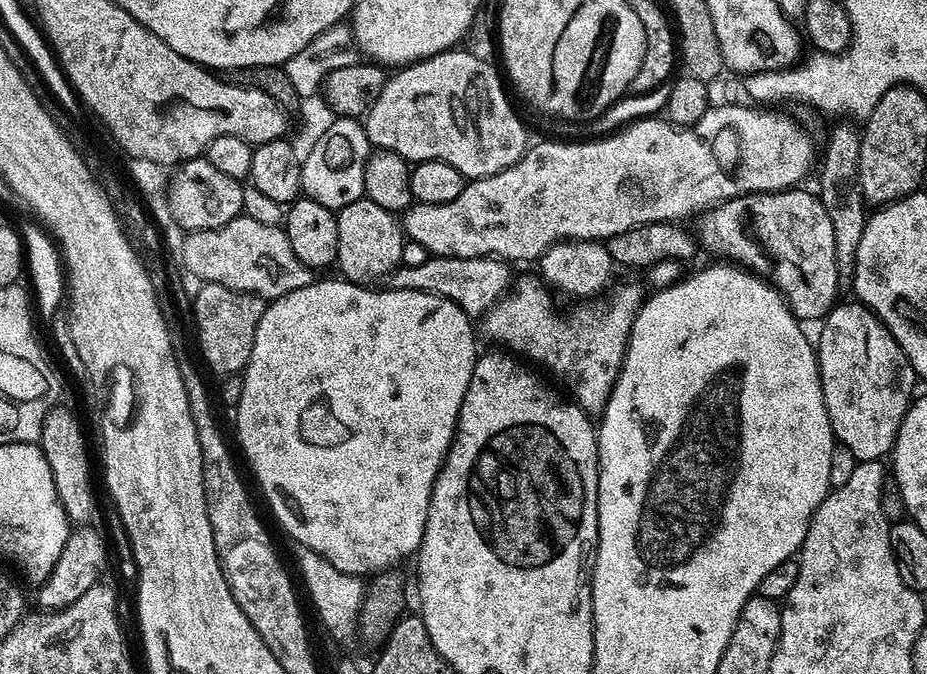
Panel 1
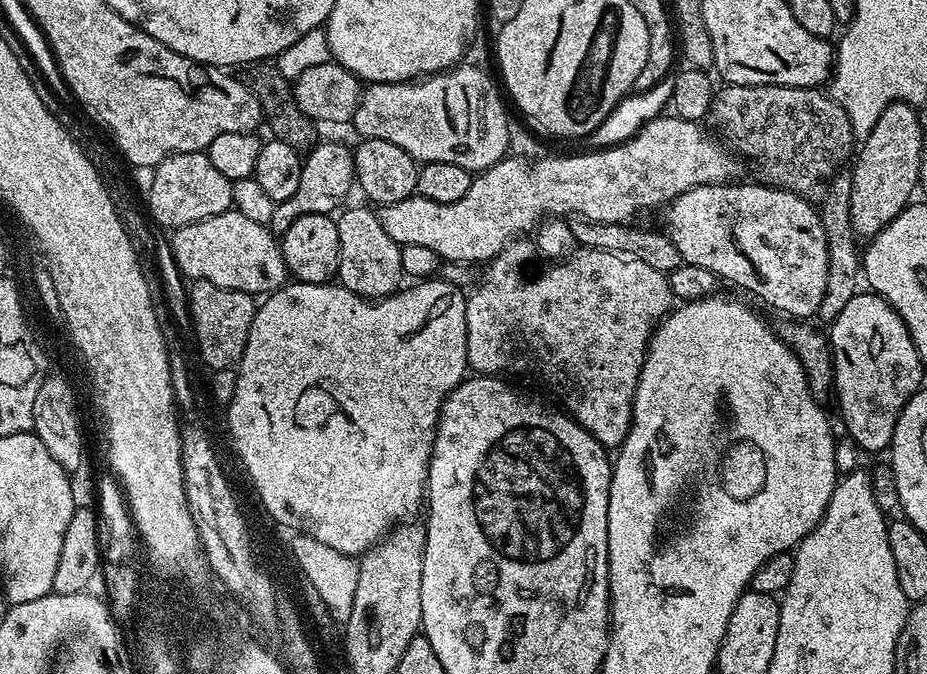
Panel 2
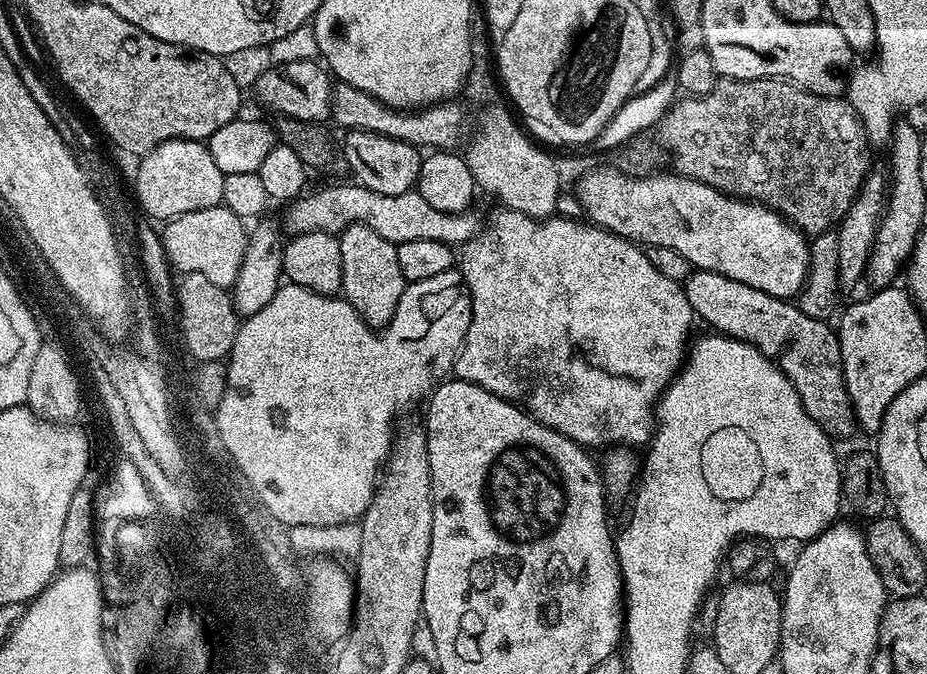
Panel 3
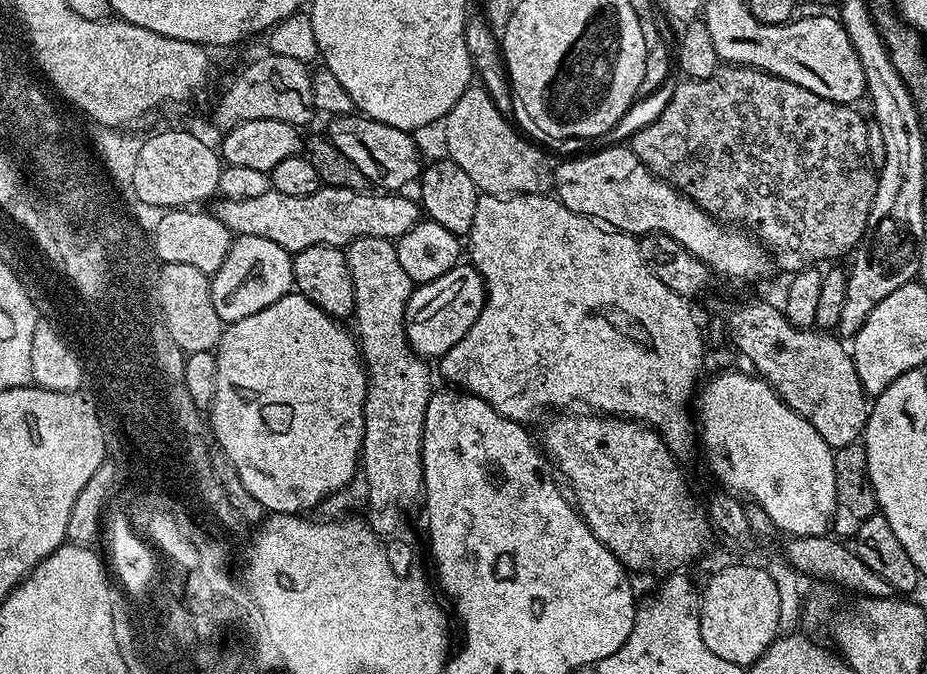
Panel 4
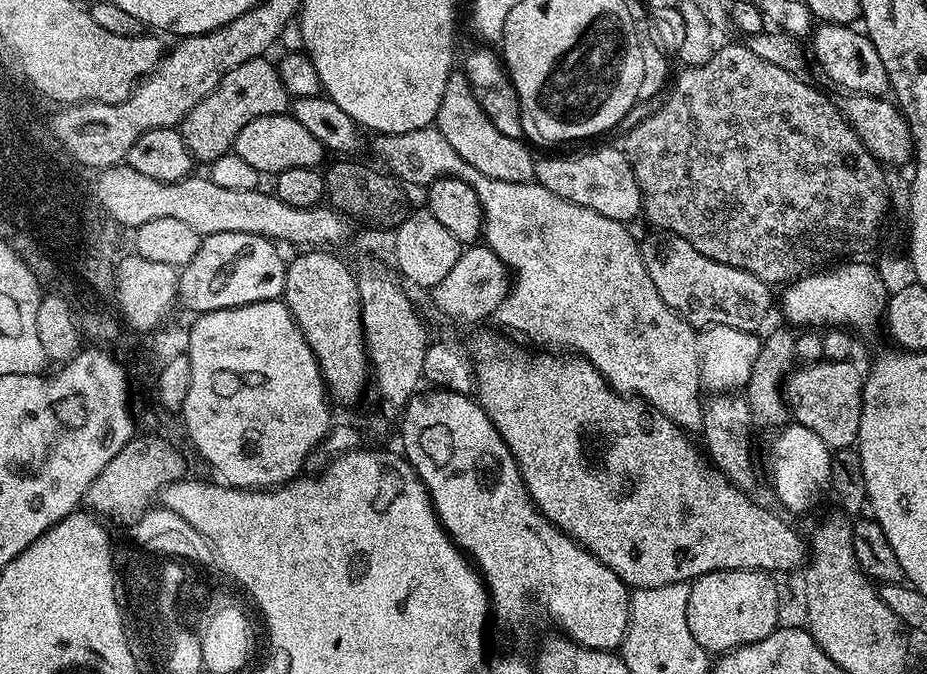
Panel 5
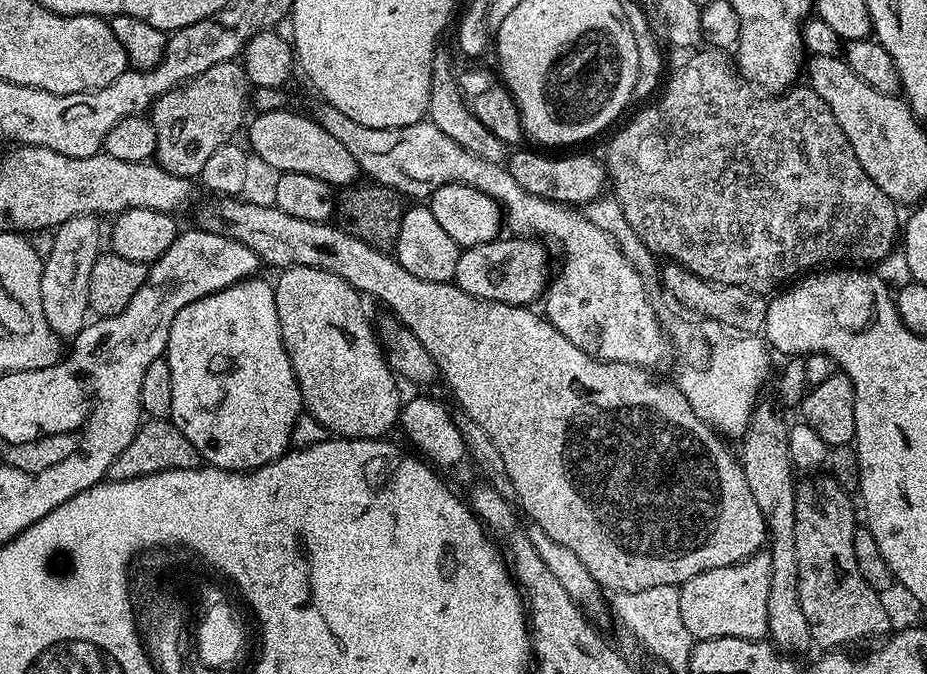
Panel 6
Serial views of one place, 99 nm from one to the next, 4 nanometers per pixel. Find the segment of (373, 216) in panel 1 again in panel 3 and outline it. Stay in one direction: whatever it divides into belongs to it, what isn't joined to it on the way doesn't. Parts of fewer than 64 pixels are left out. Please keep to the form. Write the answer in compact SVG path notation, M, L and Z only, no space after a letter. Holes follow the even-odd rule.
M351 224L339 233L338 239L342 250L343 299L358 310L368 327L383 329L394 318L406 287L402 266L398 266L396 245L386 242L382 234L374 234L365 224Z

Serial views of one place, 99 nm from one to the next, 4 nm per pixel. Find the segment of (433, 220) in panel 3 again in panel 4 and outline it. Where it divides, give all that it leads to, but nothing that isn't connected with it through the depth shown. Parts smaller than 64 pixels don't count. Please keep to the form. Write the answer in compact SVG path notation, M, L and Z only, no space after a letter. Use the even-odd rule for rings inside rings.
M321 186L314 194L306 194L303 198L294 198L291 194L278 194L277 192L269 190L266 194L259 195L258 198L242 198L241 200L226 200L223 198L215 201L214 214L218 218L218 222L222 222L222 226L226 226L229 232L236 236L253 236L254 238L270 238L270 242L278 242L278 246L282 246L282 250L286 250L290 254L295 254L306 250L310 246L330 246L331 248L338 248L341 250L347 249L349 244L352 244L358 238L386 238L395 242L402 234L406 234L406 230L410 230L422 218L422 209L415 199L412 200L406 194L393 194L391 191L383 190L357 190L354 188L329 188Z

